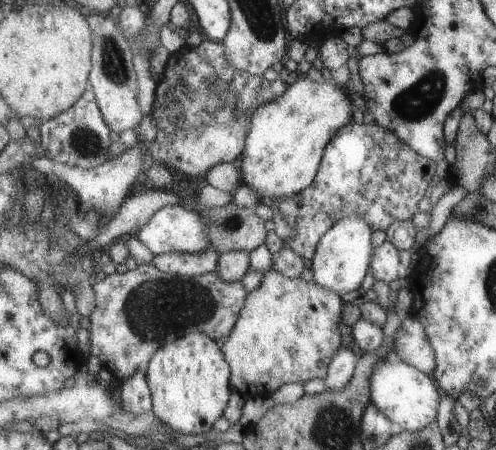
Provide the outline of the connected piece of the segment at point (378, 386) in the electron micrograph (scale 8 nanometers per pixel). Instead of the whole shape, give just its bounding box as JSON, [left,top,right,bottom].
[371,358,443,432]

